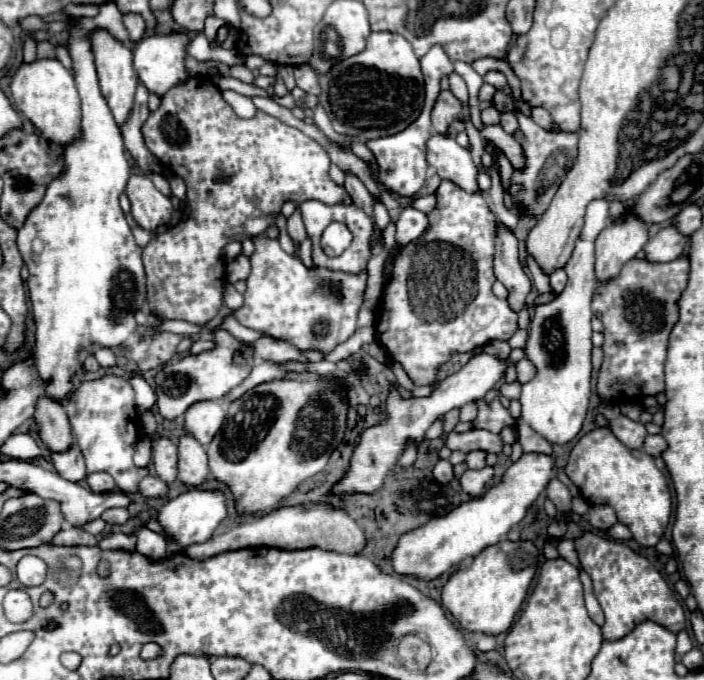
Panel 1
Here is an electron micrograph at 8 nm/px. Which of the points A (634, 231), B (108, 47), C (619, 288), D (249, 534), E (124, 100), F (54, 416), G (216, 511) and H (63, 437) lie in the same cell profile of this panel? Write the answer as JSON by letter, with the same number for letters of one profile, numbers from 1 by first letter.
{"A":1,"B":2,"C":3,"D":4,"E":2,"F":5,"G":6,"H":5}

